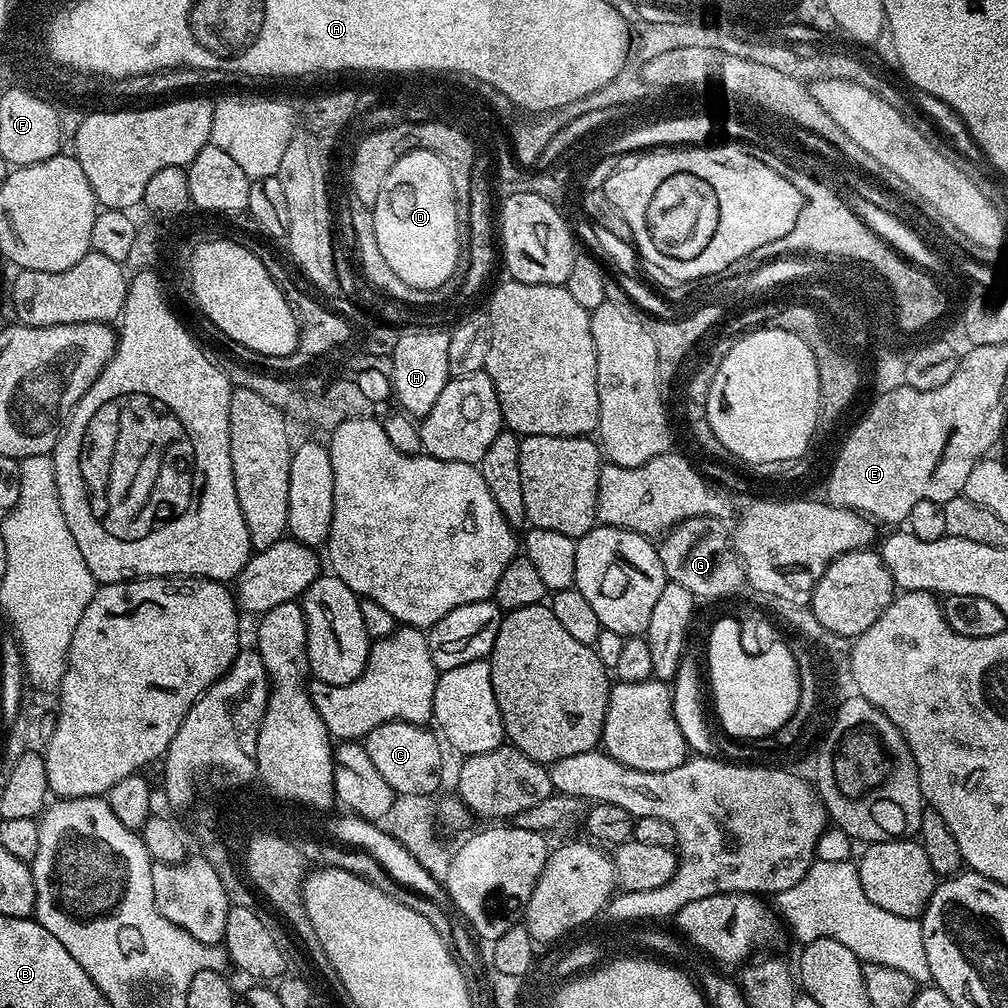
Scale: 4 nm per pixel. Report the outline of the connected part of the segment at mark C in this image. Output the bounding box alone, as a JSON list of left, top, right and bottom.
[362,720,442,796]

